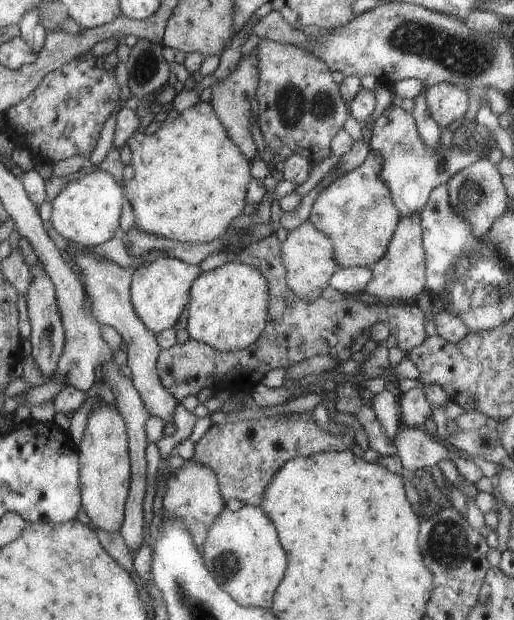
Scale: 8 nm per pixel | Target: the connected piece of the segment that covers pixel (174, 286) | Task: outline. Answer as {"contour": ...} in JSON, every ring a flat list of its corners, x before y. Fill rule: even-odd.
{"contour":[[163,256,146,266,139,264,137,268,133,268,130,279,130,302,139,320,147,329,157,335,161,330,166,331,167,328,174,326,187,300,190,300,189,286,193,286,199,272,197,265,189,266,169,256]]}

